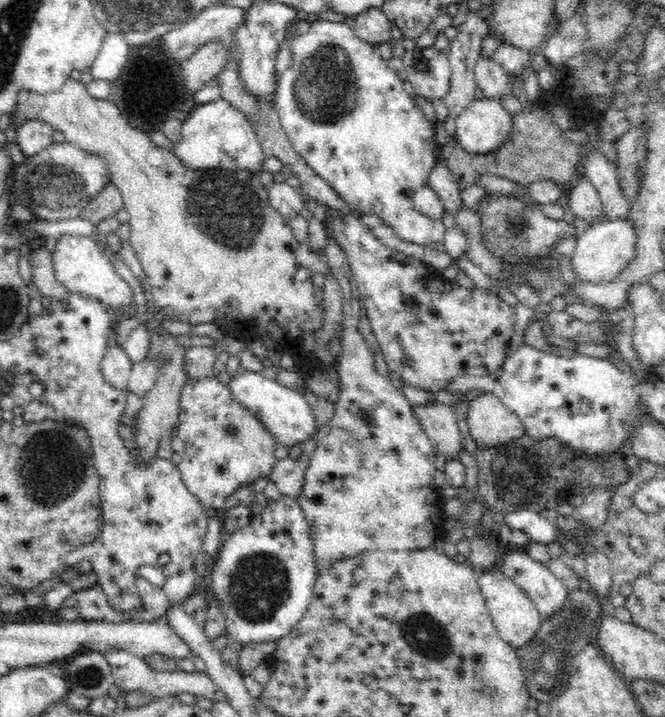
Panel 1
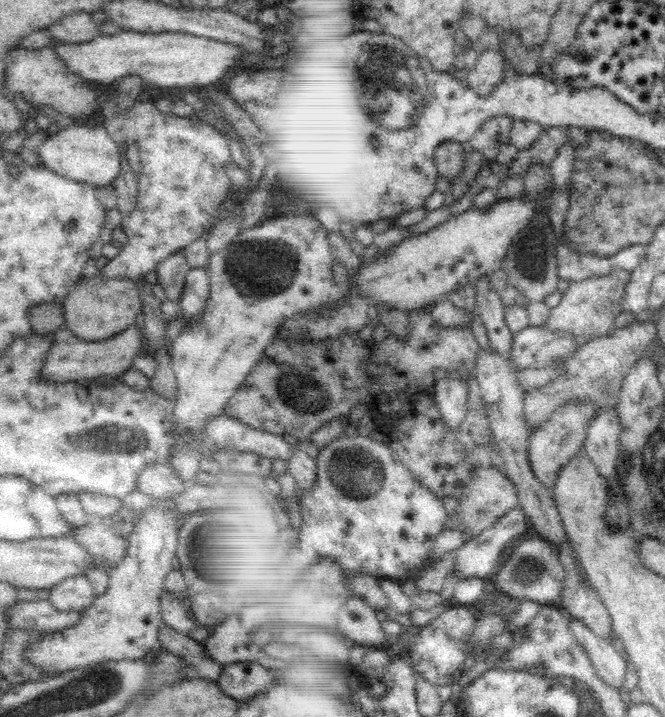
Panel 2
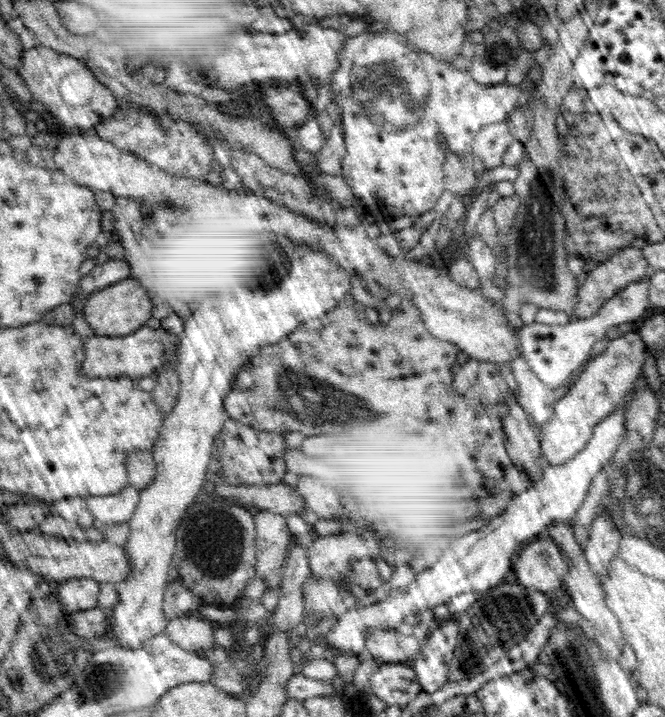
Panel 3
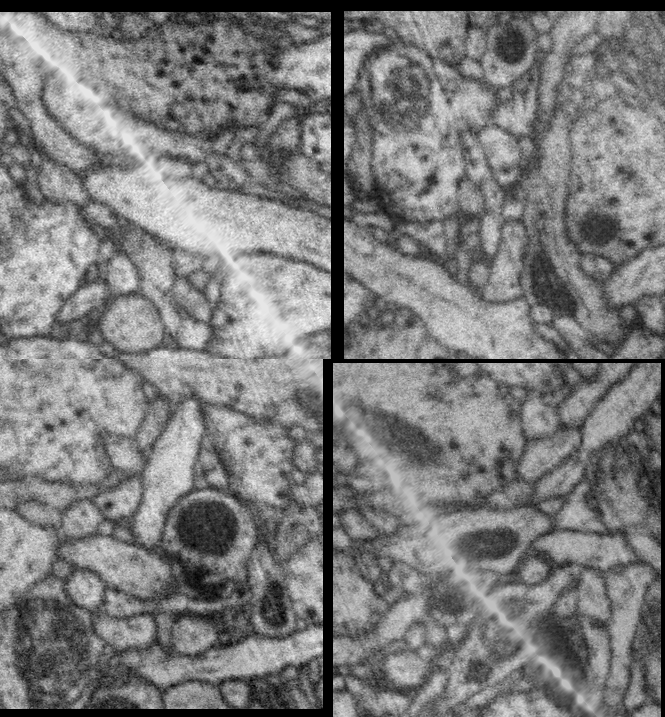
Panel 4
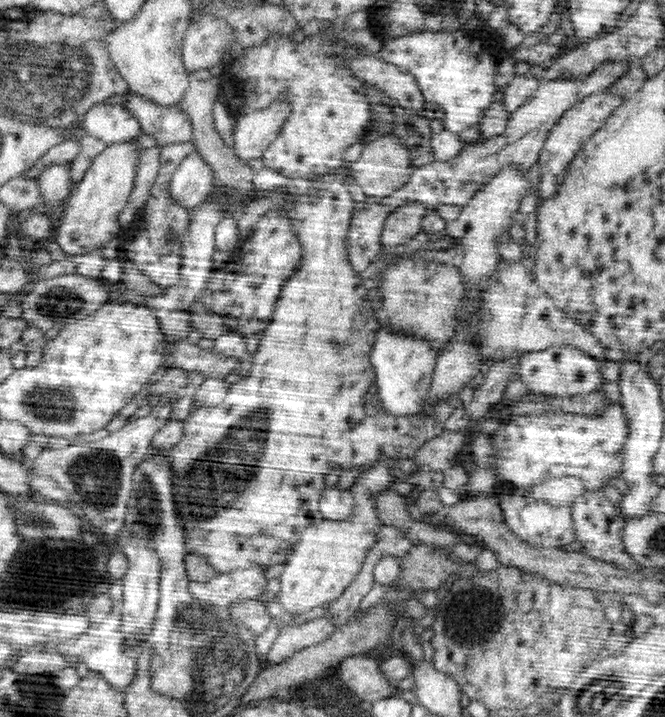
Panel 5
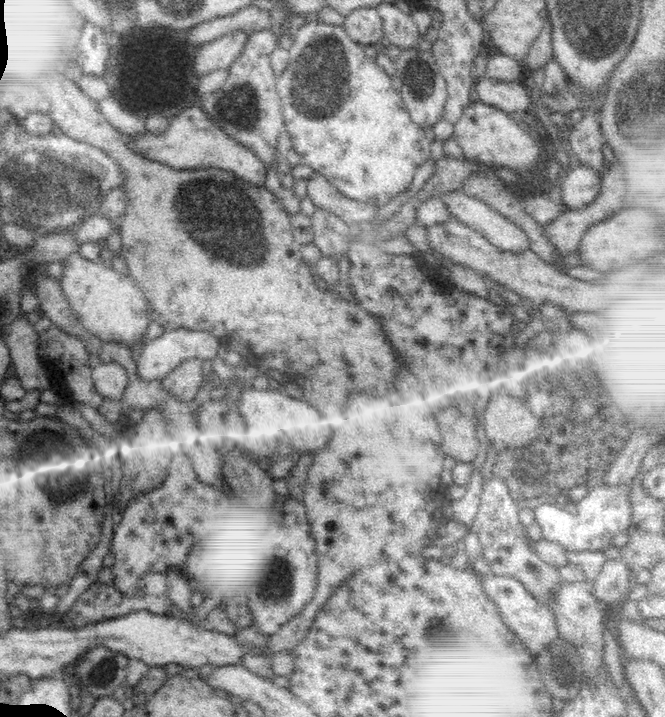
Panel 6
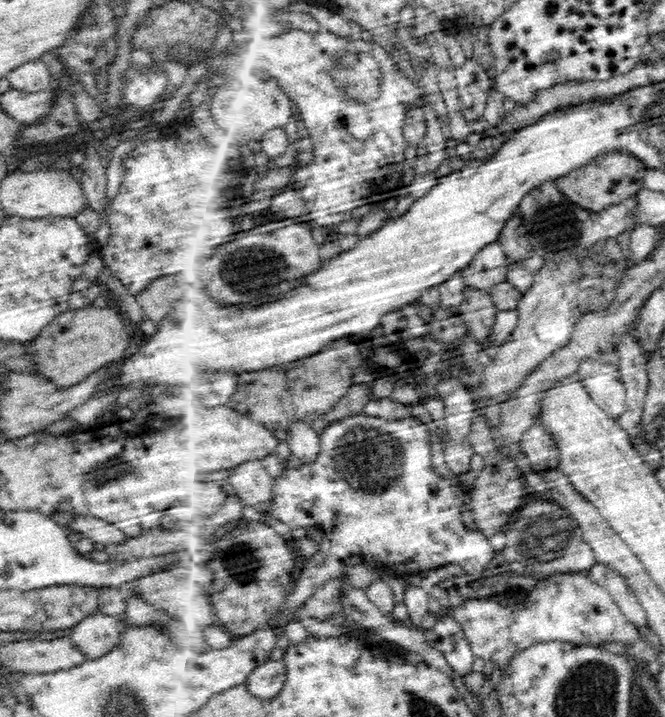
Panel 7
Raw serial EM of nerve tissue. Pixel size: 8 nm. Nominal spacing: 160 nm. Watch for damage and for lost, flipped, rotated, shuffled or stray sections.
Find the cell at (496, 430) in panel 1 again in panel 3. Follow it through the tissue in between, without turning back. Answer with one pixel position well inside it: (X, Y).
(119, 310)

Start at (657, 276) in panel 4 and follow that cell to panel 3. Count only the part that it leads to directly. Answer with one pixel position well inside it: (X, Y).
(609, 278)

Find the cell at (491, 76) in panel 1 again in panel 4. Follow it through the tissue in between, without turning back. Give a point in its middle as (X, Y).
(136, 633)

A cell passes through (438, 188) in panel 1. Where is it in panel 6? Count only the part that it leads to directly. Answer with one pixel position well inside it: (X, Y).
(502, 233)

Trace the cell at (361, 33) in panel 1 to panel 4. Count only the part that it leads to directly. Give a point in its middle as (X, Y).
(342, 711)

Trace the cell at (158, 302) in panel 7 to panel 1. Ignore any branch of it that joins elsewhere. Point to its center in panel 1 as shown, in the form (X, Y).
(437, 419)

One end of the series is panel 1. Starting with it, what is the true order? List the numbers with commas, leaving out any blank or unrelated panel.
1, 6, 5, 4, 3, 2, 7

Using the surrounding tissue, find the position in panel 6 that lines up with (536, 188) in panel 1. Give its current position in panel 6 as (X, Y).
(527, 188)

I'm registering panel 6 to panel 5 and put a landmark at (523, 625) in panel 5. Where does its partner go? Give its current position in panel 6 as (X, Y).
(47, 503)

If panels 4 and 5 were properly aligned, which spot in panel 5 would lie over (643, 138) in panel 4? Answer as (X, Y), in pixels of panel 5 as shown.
(554, 666)

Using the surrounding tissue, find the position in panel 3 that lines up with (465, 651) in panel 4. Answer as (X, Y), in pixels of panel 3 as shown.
(466, 643)

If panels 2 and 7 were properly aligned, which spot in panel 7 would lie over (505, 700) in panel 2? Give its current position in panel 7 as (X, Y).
(546, 669)

